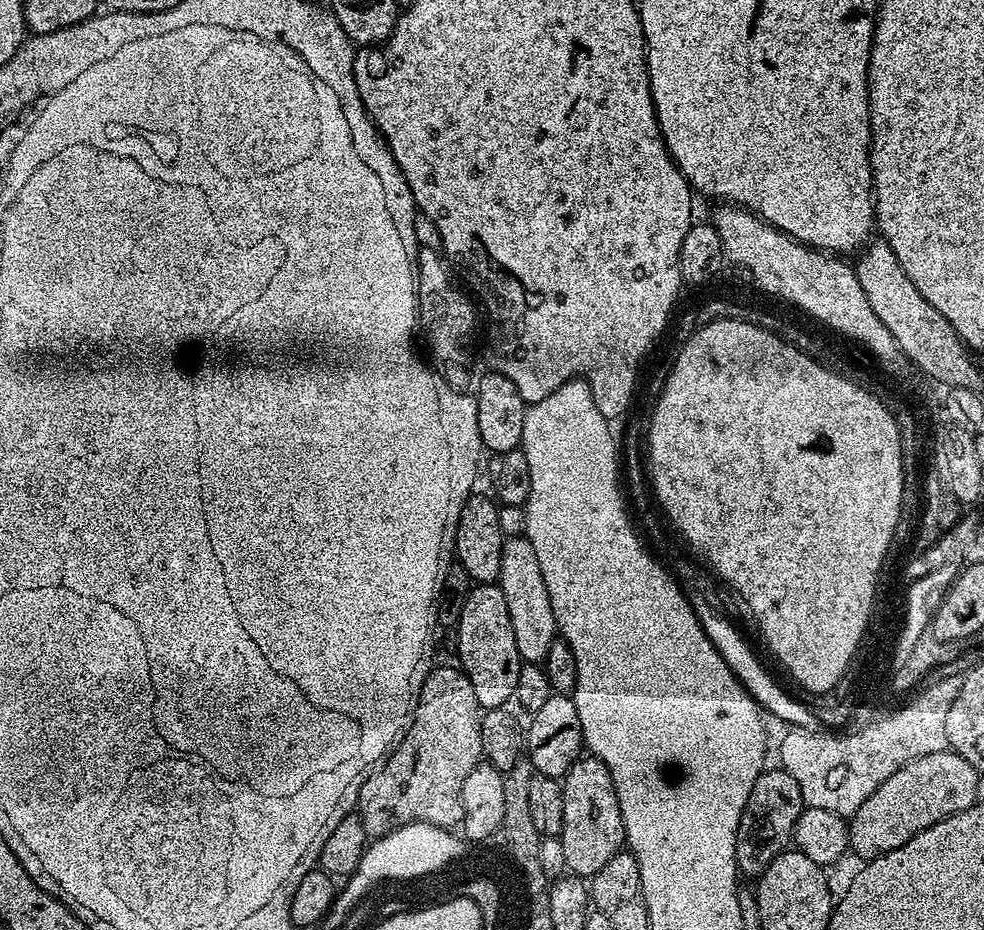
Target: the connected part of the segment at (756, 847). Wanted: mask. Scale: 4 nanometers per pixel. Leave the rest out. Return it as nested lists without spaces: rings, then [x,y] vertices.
[[[779,766],[765,767],[746,798],[740,825],[736,831],[736,866],[741,873],[758,878],[793,843],[792,831],[806,805],[798,782],[790,778],[786,769]]]

